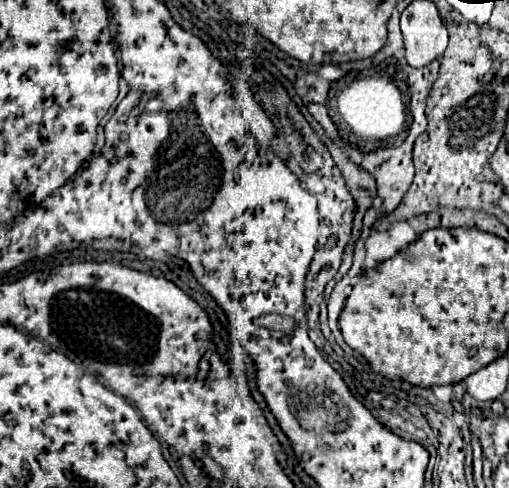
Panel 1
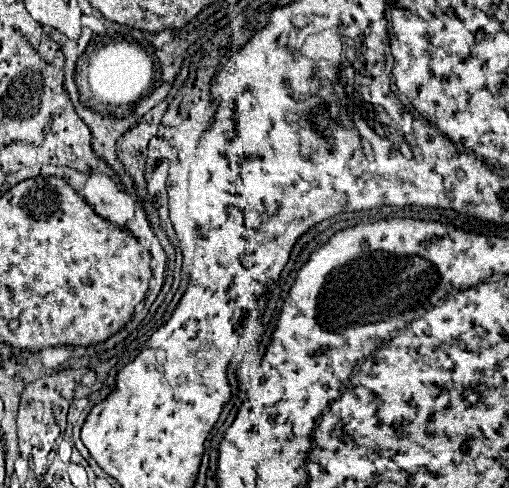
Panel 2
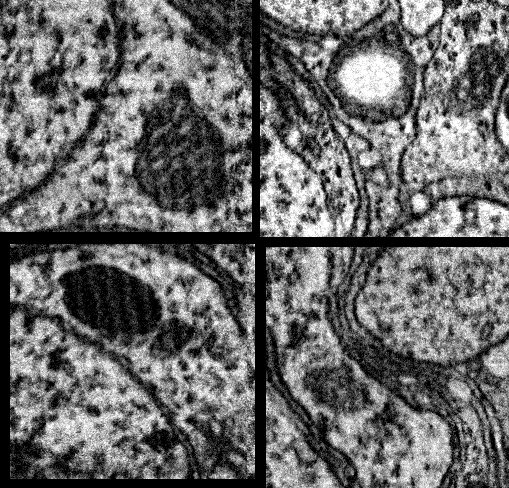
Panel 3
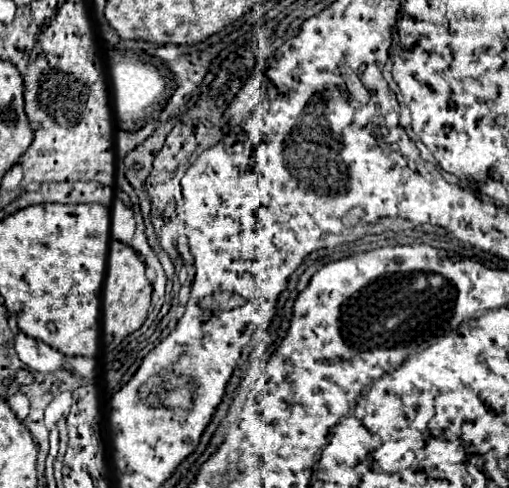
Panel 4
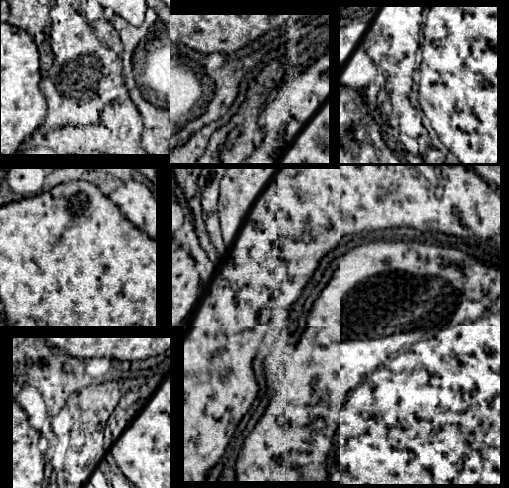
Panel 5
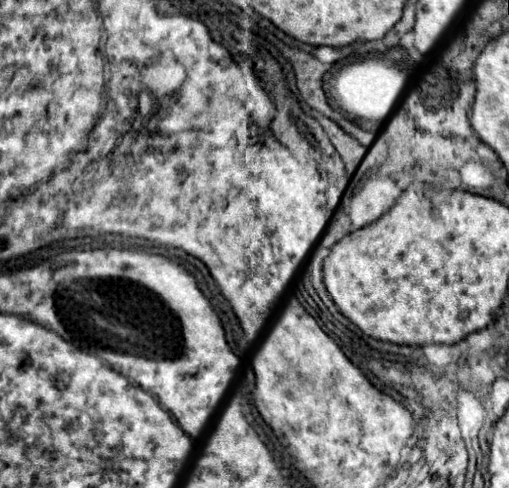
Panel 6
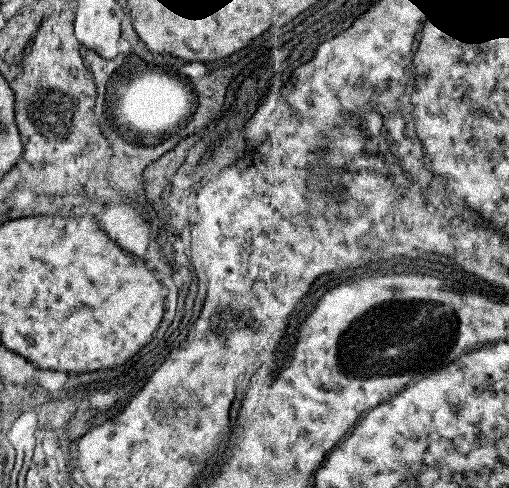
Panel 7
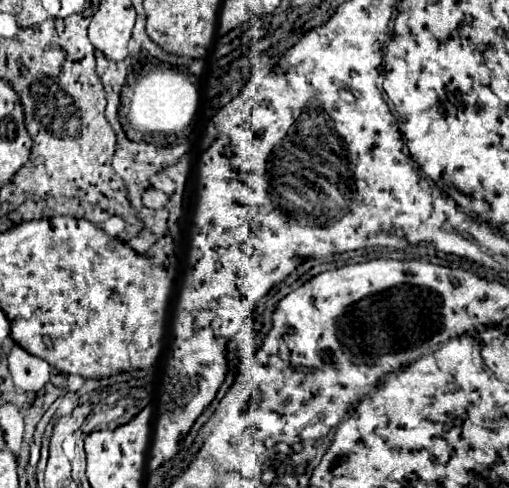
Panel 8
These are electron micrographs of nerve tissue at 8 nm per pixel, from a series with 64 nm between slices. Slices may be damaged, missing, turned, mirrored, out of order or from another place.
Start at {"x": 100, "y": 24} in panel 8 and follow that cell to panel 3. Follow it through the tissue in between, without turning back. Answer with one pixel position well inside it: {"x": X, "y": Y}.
{"x": 421, "y": 4}

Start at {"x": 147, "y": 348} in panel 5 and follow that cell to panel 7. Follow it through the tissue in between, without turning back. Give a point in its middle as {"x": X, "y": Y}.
{"x": 60, "y": 293}

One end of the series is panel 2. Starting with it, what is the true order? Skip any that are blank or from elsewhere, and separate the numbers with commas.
2, 5, 6, 7, 4, 1, 8, 3

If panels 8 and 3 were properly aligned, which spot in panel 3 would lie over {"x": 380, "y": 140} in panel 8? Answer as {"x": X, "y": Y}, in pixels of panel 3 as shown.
{"x": 114, "y": 117}

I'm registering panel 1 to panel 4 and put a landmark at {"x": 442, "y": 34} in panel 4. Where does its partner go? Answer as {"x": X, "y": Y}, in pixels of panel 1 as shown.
{"x": 65, "y": 49}

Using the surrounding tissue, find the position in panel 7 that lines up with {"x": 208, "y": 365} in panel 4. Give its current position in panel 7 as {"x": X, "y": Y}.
{"x": 215, "y": 384}

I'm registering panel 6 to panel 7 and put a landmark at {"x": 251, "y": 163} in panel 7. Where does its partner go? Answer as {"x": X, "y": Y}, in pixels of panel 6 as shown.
{"x": 265, "y": 144}

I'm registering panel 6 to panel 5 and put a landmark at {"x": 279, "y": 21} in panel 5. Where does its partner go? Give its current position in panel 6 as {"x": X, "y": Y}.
{"x": 258, "y": 10}

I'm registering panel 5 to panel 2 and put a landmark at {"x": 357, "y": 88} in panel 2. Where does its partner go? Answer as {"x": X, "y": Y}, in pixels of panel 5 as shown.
{"x": 387, "y": 110}

